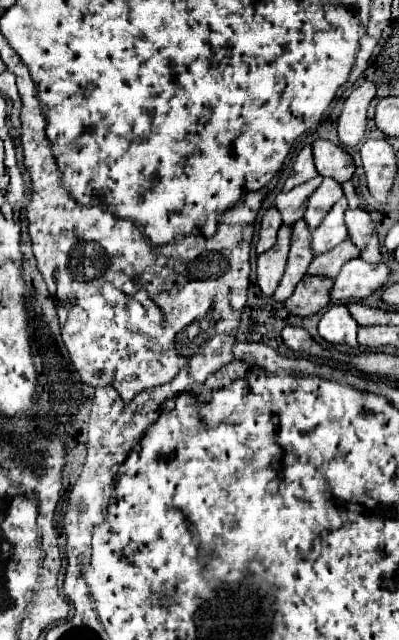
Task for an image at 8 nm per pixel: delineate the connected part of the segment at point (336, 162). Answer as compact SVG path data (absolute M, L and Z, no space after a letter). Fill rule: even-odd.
M322 139L314 141L312 147L314 147L314 163L316 163L318 175L332 177L338 183L350 181L354 173L354 161L342 147Z

